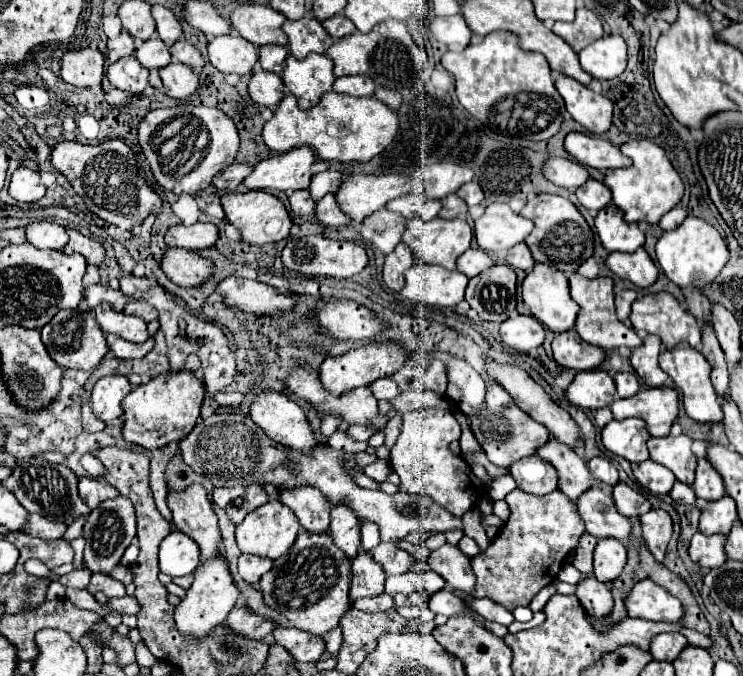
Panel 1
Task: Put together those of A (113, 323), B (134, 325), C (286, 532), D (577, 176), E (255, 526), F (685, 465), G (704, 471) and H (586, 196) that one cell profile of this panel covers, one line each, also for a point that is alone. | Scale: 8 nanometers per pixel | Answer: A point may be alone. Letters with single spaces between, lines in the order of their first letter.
A B
C E
D
F
G
H

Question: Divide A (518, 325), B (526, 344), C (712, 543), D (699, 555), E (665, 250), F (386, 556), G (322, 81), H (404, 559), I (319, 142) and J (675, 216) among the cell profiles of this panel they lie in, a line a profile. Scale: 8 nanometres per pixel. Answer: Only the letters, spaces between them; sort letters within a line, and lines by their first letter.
A B
C D
E
F H
G
I
J

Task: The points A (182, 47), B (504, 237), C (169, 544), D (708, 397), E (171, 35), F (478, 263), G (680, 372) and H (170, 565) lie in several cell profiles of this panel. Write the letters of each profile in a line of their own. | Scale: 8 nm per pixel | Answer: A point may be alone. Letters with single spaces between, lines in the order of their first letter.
A
B
C H
D G
E
F

